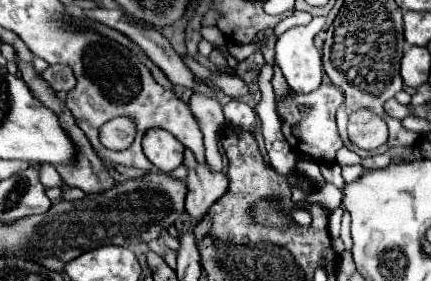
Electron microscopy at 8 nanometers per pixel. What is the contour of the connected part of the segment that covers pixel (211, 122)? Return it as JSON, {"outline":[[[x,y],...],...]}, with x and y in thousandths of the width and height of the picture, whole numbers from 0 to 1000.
{"outline":[[[450,335],[441,356],[441,391],[459,420],[464,463],[473,477],[478,577],[497,605],[515,605],[515,555],[510,555],[510,520],[506,520],[506,448],[515,448],[520,406],[515,406],[510,363]]]}

